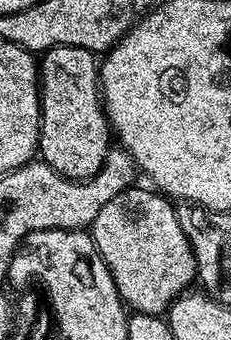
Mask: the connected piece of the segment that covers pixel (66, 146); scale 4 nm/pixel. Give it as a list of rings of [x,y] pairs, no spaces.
[[[57,45],[53,49],[48,49],[39,61],[39,88],[41,91],[41,130],[37,147],[40,160],[46,161],[56,173],[63,175],[72,181],[86,181],[89,177],[94,177],[103,167],[105,156],[109,154],[111,148],[111,130],[109,127],[109,118],[105,116],[105,107],[101,99],[101,75],[99,72],[98,58],[83,47],[67,47],[66,45]]]

